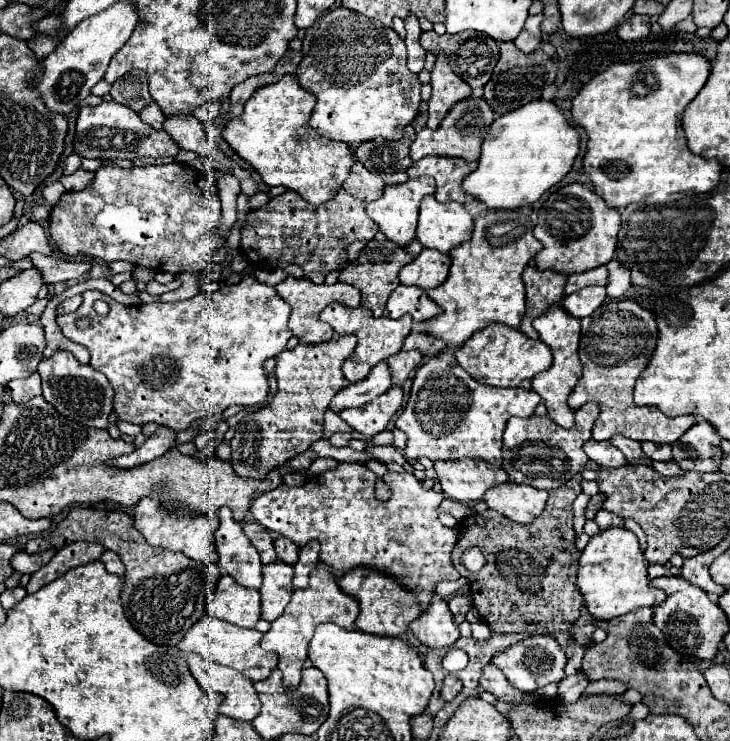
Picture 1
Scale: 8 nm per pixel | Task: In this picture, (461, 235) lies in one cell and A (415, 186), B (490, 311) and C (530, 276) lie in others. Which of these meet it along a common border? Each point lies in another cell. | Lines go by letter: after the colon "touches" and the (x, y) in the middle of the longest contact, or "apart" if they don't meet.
A: touches (418, 212)
B: touches (464, 241)
C: apart

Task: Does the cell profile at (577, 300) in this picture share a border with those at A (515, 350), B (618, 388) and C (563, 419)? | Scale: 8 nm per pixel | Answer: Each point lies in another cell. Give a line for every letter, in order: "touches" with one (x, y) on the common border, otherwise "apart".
A: apart
B: touches (595, 310)
C: touches (569, 312)

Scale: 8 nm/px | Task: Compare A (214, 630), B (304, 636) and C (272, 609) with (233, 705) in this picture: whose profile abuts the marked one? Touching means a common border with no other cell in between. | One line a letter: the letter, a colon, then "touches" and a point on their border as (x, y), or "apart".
A: touches (220, 663)
B: apart
C: apart

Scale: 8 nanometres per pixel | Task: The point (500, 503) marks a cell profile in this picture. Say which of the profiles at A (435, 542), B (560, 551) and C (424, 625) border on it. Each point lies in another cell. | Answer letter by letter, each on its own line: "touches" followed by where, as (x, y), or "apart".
A: apart
B: touches (516, 521)
C: apart

